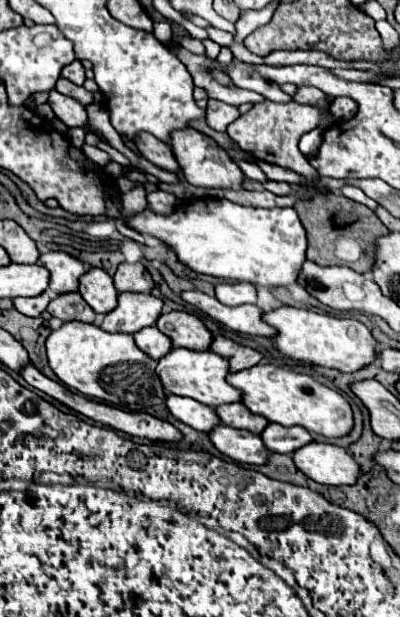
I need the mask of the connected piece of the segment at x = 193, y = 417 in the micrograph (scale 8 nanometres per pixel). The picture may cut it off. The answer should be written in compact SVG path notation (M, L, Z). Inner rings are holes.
M168 394L166 404L168 404L174 418L178 418L180 422L192 426L198 432L208 434L208 432L212 432L212 428L222 424L220 418L216 416L216 408L200 404L200 402L192 400L192 398L182 398L182 396Z

